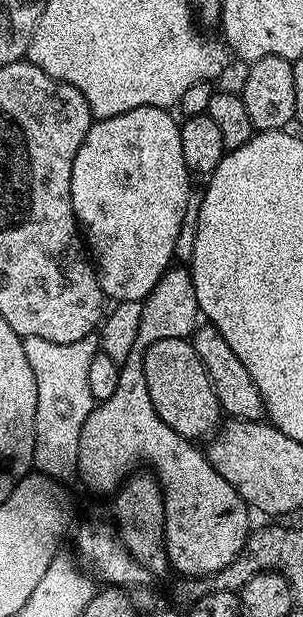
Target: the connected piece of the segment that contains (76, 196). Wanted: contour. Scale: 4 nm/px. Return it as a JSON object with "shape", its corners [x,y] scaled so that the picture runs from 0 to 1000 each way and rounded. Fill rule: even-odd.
{"shape":[[[455,172],[442,178],[416,178],[416,185],[317,194],[284,217],[284,230],[271,230],[271,237],[257,237],[257,250],[244,250],[231,314],[251,361],[271,371],[287,407],[310,423],[330,468],[360,486],[472,489],[541,441],[571,433],[587,373],[601,373],[601,352],[614,348],[614,327],[637,293],[614,256],[601,256],[594,201],[568,186],[548,175]]]}

